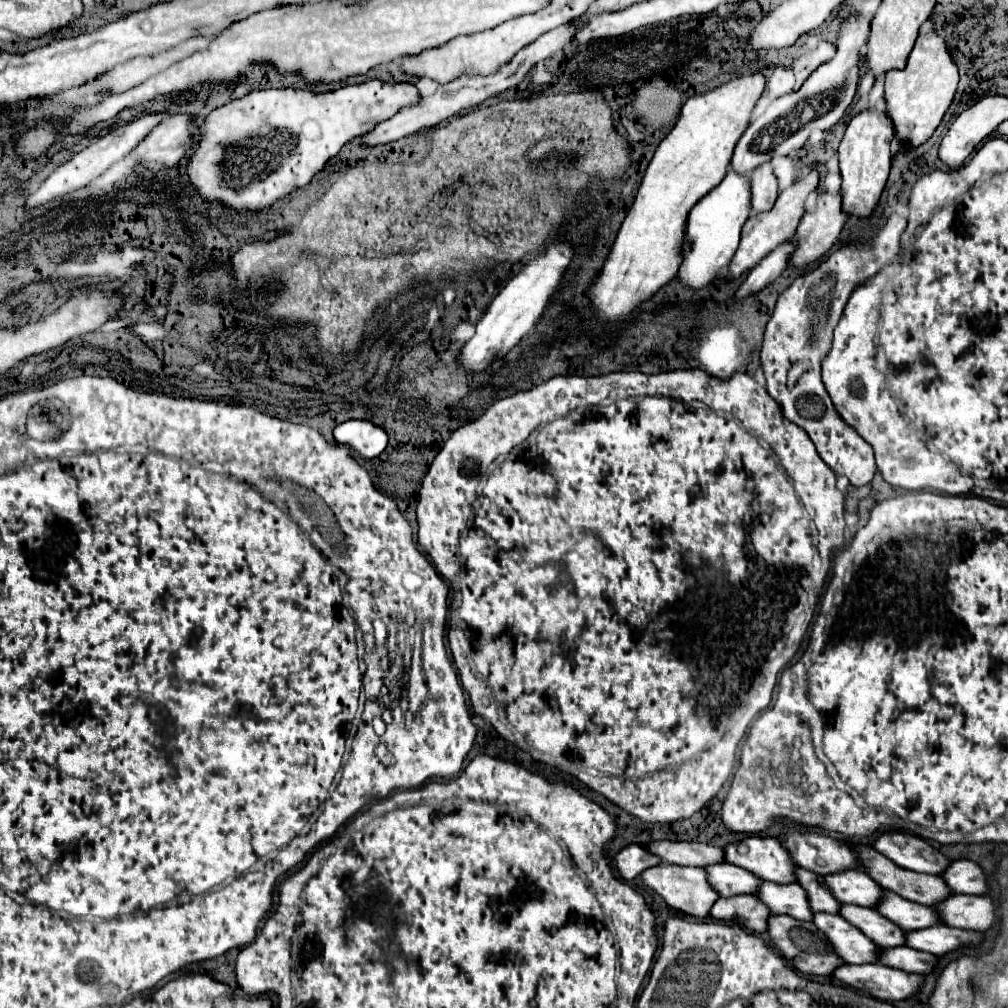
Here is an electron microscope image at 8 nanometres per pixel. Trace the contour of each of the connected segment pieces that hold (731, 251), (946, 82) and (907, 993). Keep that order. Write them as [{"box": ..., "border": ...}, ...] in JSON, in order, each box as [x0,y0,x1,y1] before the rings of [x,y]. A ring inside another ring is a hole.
[{"box":[676,170,750,290],"border":[[[730,170],[724,176],[724,180],[690,210],[684,230],[684,242],[680,248],[682,262],[676,280],[692,290],[708,286],[718,276],[718,272],[728,268],[730,260],[734,258],[740,240],[740,228],[748,216],[750,216],[750,180]]]},{"box":[886,32,958,146],"border":[[[934,32],[926,36],[918,36],[906,68],[904,70],[890,70],[886,74],[886,116],[890,118],[894,132],[902,134],[904,130],[904,144],[906,146],[920,146],[924,144],[946,114],[948,106],[952,104],[954,92],[958,88],[958,68],[952,62],[946,44]]]},{"box":[832,964,922,1000],"border":[[[842,964],[832,974],[834,980],[864,990],[878,1000],[904,1000],[918,992],[922,978],[918,974],[900,972],[884,964]]]}]

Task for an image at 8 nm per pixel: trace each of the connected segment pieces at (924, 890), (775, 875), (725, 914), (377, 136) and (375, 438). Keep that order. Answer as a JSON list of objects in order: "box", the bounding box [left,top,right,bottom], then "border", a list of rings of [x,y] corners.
[{"box":[852,844,952,906],"border":[[[852,844],[852,848],[854,848],[854,852],[858,852],[858,860],[862,860],[862,864],[866,864],[864,872],[872,880],[878,880],[878,884],[882,884],[882,888],[888,888],[906,900],[914,900],[918,904],[932,906],[952,894],[940,876],[918,874],[914,870],[900,868],[892,860],[888,860],[886,856],[876,852],[872,846]]]},{"box":[724,836,796,884],"border":[[[748,836],[740,842],[724,846],[726,862],[754,872],[760,880],[778,884],[794,882],[796,864],[788,856],[778,838],[772,836]]]},{"box":[710,896,770,934],"border":[[[720,896],[710,908],[710,916],[714,920],[738,924],[756,934],[762,934],[766,932],[766,920],[770,916],[770,910],[756,896]]]},{"box":[360,24,572,146],"border":[[[564,24],[564,26],[558,26],[556,30],[550,30],[546,34],[542,34],[538,40],[534,40],[532,44],[524,46],[512,62],[508,62],[504,68],[500,68],[496,74],[492,76],[460,76],[458,80],[452,80],[444,86],[438,86],[438,90],[432,94],[432,96],[424,96],[416,106],[412,108],[402,108],[396,116],[392,116],[390,120],[384,120],[382,124],[378,124],[372,132],[360,136],[360,144],[362,146],[380,146],[380,144],[388,144],[388,142],[394,142],[394,140],[400,140],[404,136],[412,136],[420,130],[426,130],[426,128],[436,128],[440,126],[442,122],[450,120],[452,116],[460,116],[464,114],[468,108],[478,108],[486,98],[490,96],[496,96],[508,88],[514,88],[528,72],[534,64],[538,62],[544,62],[546,58],[554,56],[558,50],[562,50],[568,40],[572,38],[572,26],[570,24]]]},{"box":[334,420,388,460],"border":[[[348,420],[334,428],[336,444],[356,450],[364,460],[372,460],[384,452],[388,436],[380,426],[368,420]]]}]

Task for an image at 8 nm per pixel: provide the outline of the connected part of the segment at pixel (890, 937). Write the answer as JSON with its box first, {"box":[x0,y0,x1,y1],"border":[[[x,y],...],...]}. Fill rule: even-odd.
{"box":[840,906,904,948],"border":[[[840,906],[840,912],[844,920],[848,920],[852,926],[858,926],[858,930],[864,932],[870,940],[878,942],[880,948],[892,948],[904,944],[904,930],[890,922],[888,918],[874,912],[874,908],[862,908],[862,906]]]}

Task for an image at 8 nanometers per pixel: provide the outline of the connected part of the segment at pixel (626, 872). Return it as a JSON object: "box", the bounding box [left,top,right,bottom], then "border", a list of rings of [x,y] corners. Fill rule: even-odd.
{"box":[612,844,660,880],"border":[[[628,844],[628,846],[624,846],[624,848],[612,858],[612,864],[614,864],[614,868],[618,870],[618,874],[620,874],[624,880],[632,880],[632,878],[636,878],[642,870],[660,864],[660,858],[654,856],[654,854],[650,854],[648,850],[644,850],[644,848],[638,846],[638,844]]]}

